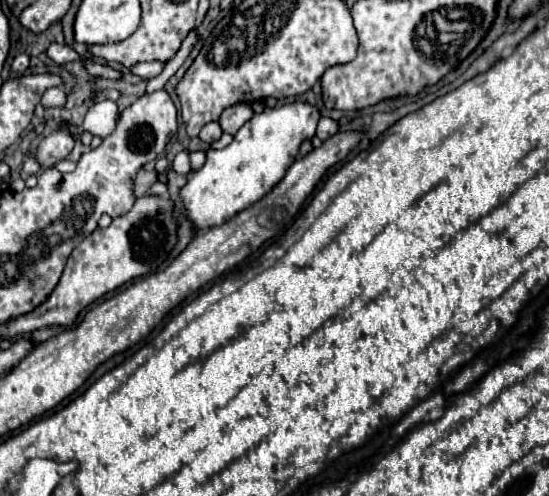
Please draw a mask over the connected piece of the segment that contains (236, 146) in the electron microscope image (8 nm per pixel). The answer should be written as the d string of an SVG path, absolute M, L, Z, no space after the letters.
M294 102L278 108L264 108L264 112L254 114L252 120L248 120L236 132L230 146L222 150L208 150L204 166L200 170L190 172L186 184L180 190L180 196L184 202L184 216L194 224L196 232L204 228L212 228L216 224L224 224L228 216L236 216L236 212L242 212L244 208L248 208L248 204L254 204L256 200L260 200L264 192L270 192L284 178L284 172L290 168L290 164L296 160L300 142L306 138L310 140L316 134L318 120L320 120L318 108L308 102Z

